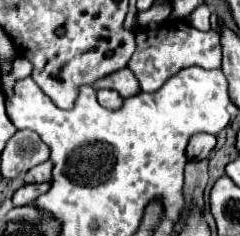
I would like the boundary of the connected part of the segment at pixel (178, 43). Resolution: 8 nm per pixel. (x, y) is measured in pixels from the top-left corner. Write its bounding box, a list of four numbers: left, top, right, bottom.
[127,23,221,91]

